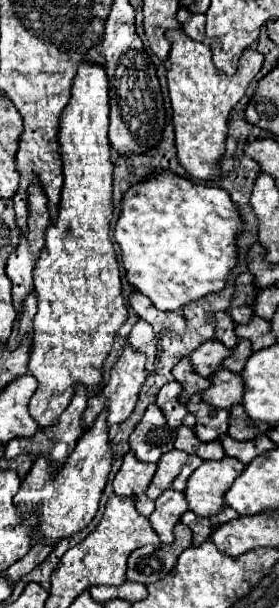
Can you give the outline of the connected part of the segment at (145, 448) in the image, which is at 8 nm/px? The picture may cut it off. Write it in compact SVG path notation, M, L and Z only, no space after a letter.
M153 403L147 407L145 417L135 427L133 435L129 437L129 443L137 459L147 463L157 463L163 453L173 449L175 439L177 431L167 425L163 411Z

